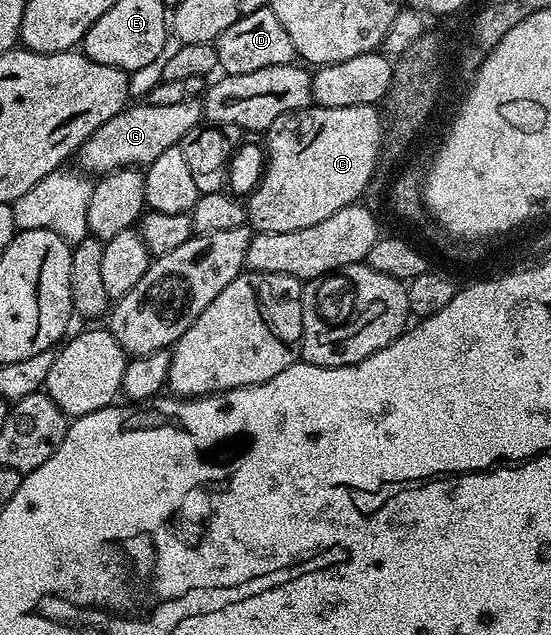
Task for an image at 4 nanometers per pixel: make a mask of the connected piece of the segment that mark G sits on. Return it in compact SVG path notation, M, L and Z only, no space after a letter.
M198 99L161 106L150 102L135 102L102 124L83 143L77 153L78 167L84 173L106 174L118 168L133 168L151 164L165 150L182 145L185 134L204 119L203 106Z

